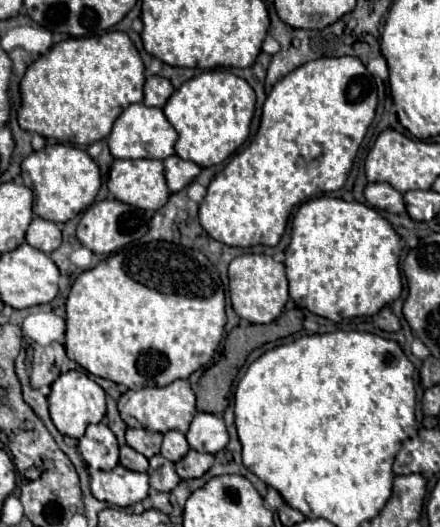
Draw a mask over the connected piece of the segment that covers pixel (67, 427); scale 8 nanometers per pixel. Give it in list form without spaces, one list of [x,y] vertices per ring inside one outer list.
[[[79,371],[63,373],[51,385],[51,393],[47,401],[49,401],[51,421],[55,423],[59,433],[75,437],[75,439],[79,439],[85,433],[87,425],[99,423],[105,417],[105,391],[93,379],[89,379],[85,373],[79,373]]]

